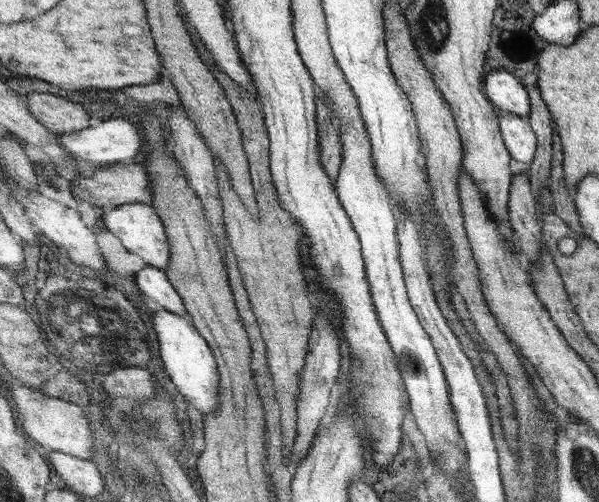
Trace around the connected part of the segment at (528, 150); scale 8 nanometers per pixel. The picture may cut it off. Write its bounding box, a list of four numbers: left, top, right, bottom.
[500,111,538,164]

